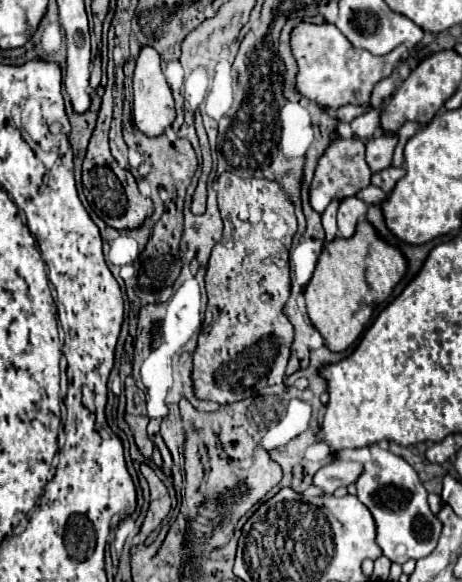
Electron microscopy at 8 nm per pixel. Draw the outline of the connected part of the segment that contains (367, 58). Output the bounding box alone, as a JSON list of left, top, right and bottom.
[291,22,407,110]

